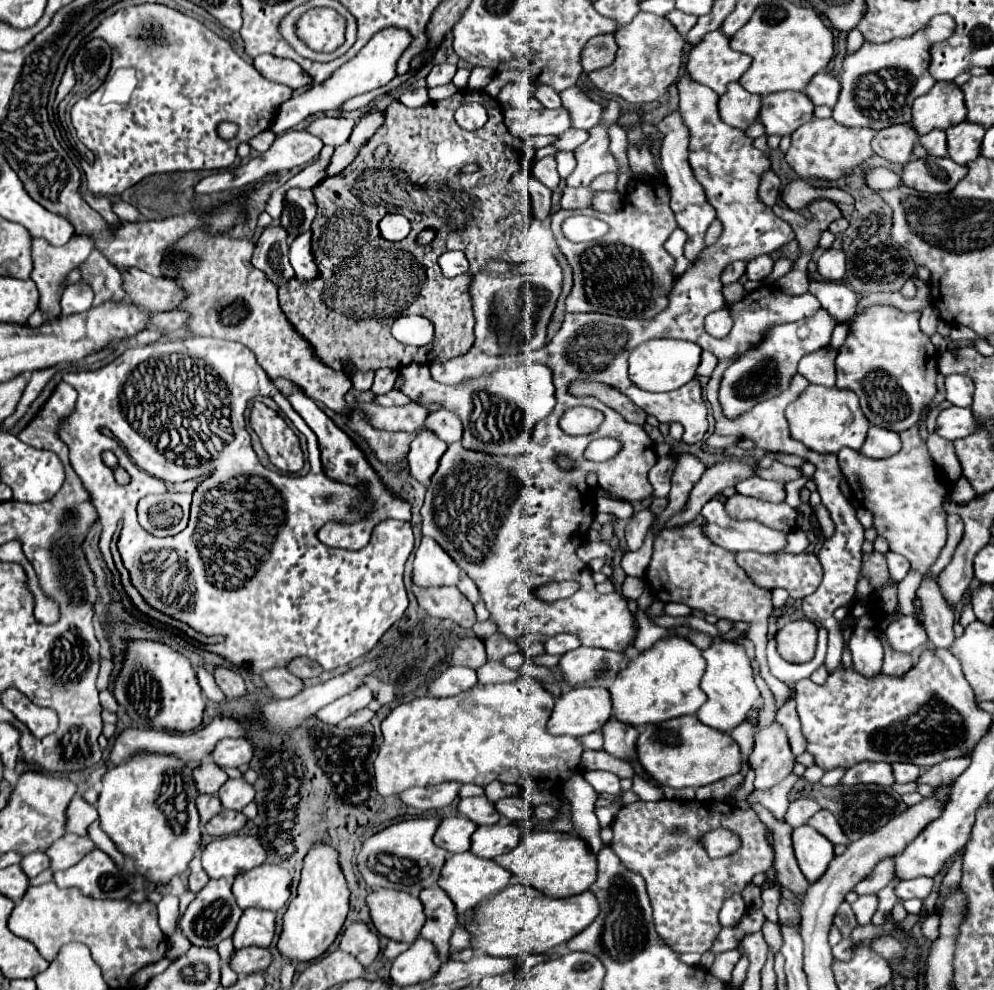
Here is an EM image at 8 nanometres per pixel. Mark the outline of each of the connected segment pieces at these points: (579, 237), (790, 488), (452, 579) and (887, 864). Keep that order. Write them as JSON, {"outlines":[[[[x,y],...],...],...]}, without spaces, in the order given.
{"outlines":[[[[570,216],[562,224],[562,232],[572,242],[588,242],[602,238],[608,232],[608,226],[600,222],[598,218],[586,218],[586,216]]],[[[800,477],[785,484],[786,503],[793,508],[798,507],[800,504],[800,479],[807,478]]],[[[422,538],[416,550],[412,578],[414,578],[414,584],[420,588],[458,586],[460,568],[432,538]]],[[[890,856],[890,858],[884,858],[882,862],[878,862],[876,866],[874,866],[874,870],[862,880],[862,882],[858,882],[858,886],[854,888],[854,892],[856,894],[876,894],[876,892],[880,892],[890,880],[894,878],[894,858]]]]}

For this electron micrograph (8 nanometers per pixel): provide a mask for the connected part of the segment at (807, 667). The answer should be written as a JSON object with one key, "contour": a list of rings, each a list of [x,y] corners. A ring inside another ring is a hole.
{"contour":[[[824,628],[818,630],[816,656],[814,656],[810,662],[804,662],[804,664],[790,664],[790,662],[782,660],[780,654],[776,652],[774,640],[770,640],[770,642],[768,642],[768,666],[770,666],[770,672],[772,672],[778,680],[782,680],[782,682],[786,682],[786,684],[796,684],[796,682],[808,678],[808,676],[810,676],[814,670],[818,670],[818,668],[822,666],[822,662],[824,662],[826,640],[828,640],[826,634],[828,634],[828,632],[826,632]]]}

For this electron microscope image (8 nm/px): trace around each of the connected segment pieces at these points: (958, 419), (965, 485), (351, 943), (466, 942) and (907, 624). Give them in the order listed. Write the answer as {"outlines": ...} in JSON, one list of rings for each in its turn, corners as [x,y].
{"outlines":[[[[948,406],[940,410],[936,418],[936,434],[946,440],[956,440],[962,436],[968,436],[976,430],[976,420],[972,416],[970,408],[956,408]]],[[[962,476],[954,488],[954,502],[964,504],[964,502],[970,502],[970,498],[974,498],[974,490],[970,490],[970,482],[966,482]]],[[[352,924],[342,940],[340,940],[340,948],[348,954],[352,954],[362,966],[370,966],[376,956],[380,954],[380,942],[378,936],[374,932],[368,930],[368,926],[364,924]]],[[[456,926],[454,928],[454,934],[452,934],[452,942],[450,942],[450,952],[456,952],[456,950],[464,950],[464,948],[470,948],[470,934],[464,932],[464,928]]],[[[904,616],[898,622],[892,622],[884,630],[884,636],[888,646],[894,652],[902,652],[902,654],[910,654],[914,648],[918,648],[928,640],[924,626],[920,626],[912,616]]]]}

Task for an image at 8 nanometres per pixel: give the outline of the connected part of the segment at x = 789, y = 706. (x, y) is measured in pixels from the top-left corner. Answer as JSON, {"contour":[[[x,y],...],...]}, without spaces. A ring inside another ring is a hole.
{"contour":[[[794,700],[786,702],[786,704],[778,710],[775,718],[776,722],[786,730],[786,736],[788,736],[788,740],[790,740],[792,750],[794,750],[794,752],[798,750],[798,754],[802,754],[802,752],[806,750],[806,740],[802,738],[802,732],[800,732],[800,718],[798,718],[798,714],[796,714],[796,702],[794,702]]]}

